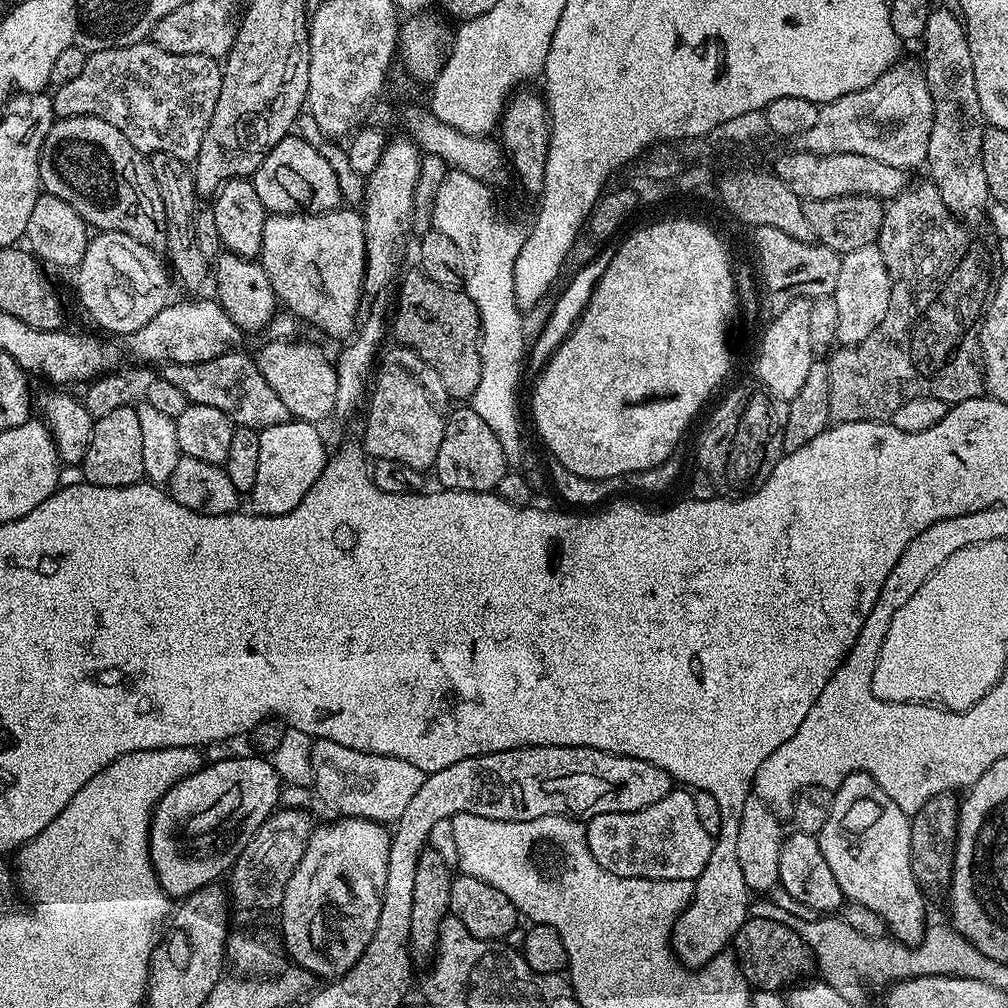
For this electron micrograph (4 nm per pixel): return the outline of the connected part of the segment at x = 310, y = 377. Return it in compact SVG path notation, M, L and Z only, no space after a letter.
M293 338L291 340L274 340L269 339L267 341L268 345L265 346L264 349L261 350L260 353L255 353L254 359L256 361L256 365L258 366L258 370L262 374L262 378L266 378L266 382L270 382L270 390L274 390L278 394L278 398L282 398L282 404L286 406L288 410L289 417L295 418L297 420L307 420L309 422L321 422L320 420L324 420L329 415L330 417L335 413L336 410L336 395L338 394L338 378L336 377L336 365L330 359L328 360L328 356L323 352L320 348L315 348L312 344L303 344L300 341L300 338Z

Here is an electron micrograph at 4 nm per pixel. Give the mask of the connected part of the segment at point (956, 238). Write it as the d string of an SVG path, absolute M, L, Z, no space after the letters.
M931 182L905 187L894 199L887 201L878 237L878 247L882 258L886 262L886 270L890 274L892 293L890 294L890 306L886 310L886 318L862 343L855 346L840 346L827 357L830 370L830 414L829 421L836 424L849 424L850 422L862 422L863 420L887 421L906 402L914 398L938 398L943 404L961 404L967 400L978 398L985 391L984 366L980 355L980 321L984 315L985 307L990 299L990 293L994 287L994 272L988 269L988 256L978 241L972 240L972 236L959 224L961 222L950 209L943 204L942 198L935 185Z

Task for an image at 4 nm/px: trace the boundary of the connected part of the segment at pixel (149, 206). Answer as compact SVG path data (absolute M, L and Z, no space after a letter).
M65 116L53 123L40 151L40 187L47 195L62 198L62 202L70 202L84 223L93 229L130 234L130 238L157 250L167 245L166 214L145 153L137 150L126 134L118 130L118 126L110 126L110 122L102 118Z

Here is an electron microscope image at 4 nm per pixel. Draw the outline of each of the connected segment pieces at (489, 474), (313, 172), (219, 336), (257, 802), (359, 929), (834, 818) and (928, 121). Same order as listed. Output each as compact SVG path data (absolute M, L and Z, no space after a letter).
M460 406L457 412L447 413L446 430L442 434L442 446L438 446L438 458L434 473L440 479L439 487L454 492L491 492L510 470L510 461L502 450L502 442L494 438L494 430L478 418L470 406Z
M296 134L288 135L258 166L251 177L252 185L258 190L265 209L269 213L290 212L293 214L311 214L330 212L341 207L340 180L332 169L332 164L312 144L299 140Z
M188 298L192 300L184 300L181 304L169 302L165 308L158 314L154 314L154 318L150 318L150 322L146 322L146 326L142 326L142 330L134 330L126 338L128 344L128 352L136 360L145 360L148 364L157 364L163 366L165 364L197 364L198 362L206 362L210 358L218 358L222 354L233 351L237 347L236 344L242 339L240 327L229 318L226 310L215 299L196 300L200 298Z
M249 754L250 756L233 755L231 760L213 760L205 763L196 772L191 772L184 780L179 780L160 801L156 803L156 810L152 814L152 826L148 830L148 853L152 859L152 869L156 871L156 877L164 891L172 898L183 898L189 896L191 892L197 892L202 886L217 883L235 864L236 859L242 854L242 850L252 840L253 834L266 822L273 812L277 811L282 800L282 781L271 759L263 755Z
M357 816L336 818L333 824L313 827L304 845L302 858L294 874L290 874L286 894L278 909L280 932L292 955L293 965L312 973L316 978L335 978L346 975L358 958L362 958L366 946L370 946L370 938L374 938L374 930L378 930L380 892L386 886L386 862L391 841L389 829L385 825Z
M852 772L835 789L830 815L817 840L822 856L833 871L835 881L838 882L845 899L867 906L878 914L884 920L889 933L899 943L915 946L923 940L928 926L924 902L926 898L912 868L914 851L911 817L894 803L868 772Z
M900 62L893 64L870 86L823 105L818 122L795 137L795 147L801 152L813 152L819 156L869 156L878 162L886 162L886 166L905 170L921 167L927 158L934 123L934 102L924 72L919 67L903 68L902 65Z

